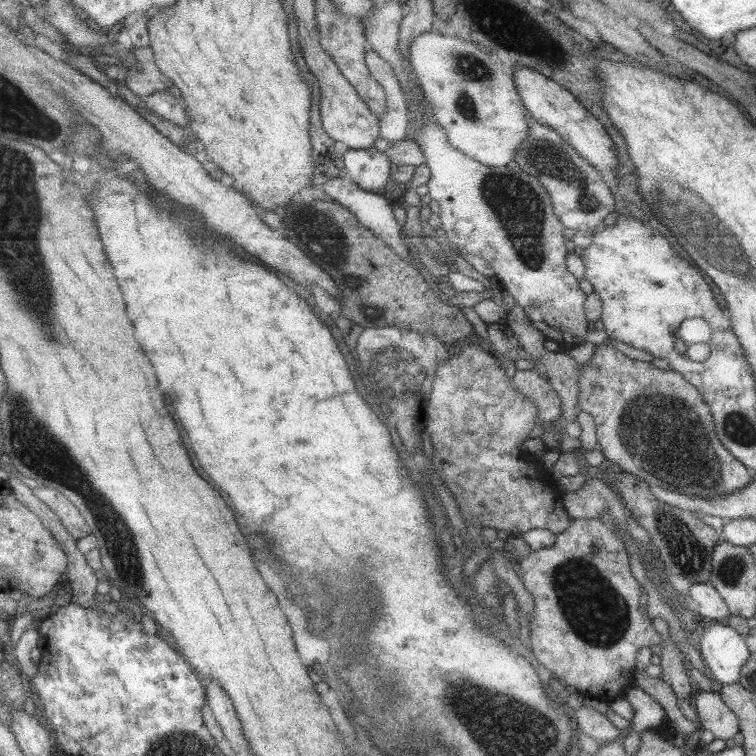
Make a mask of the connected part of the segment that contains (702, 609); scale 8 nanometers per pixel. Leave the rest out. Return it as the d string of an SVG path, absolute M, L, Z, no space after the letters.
M690 583L685 600L701 620L725 621L729 616L728 606L717 589L707 583Z

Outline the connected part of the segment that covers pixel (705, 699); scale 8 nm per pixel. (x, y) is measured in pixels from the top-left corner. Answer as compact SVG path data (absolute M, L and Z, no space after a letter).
M697 690L693 695L691 706L695 709L698 726L711 732L714 738L729 743L738 732L737 717L722 703L718 692Z

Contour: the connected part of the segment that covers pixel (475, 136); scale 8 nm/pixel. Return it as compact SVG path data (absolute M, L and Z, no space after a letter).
M436 30L418 34L410 42L408 62L417 85L430 104L435 122L445 130L447 140L463 154L485 166L505 166L512 161L517 146L528 131L525 117L529 117L514 89L512 75L504 66L491 62L489 55L462 37L448 37Z

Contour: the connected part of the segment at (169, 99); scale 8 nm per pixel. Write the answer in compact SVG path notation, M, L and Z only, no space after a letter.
M155 91L141 99L143 104L146 104L148 108L151 108L161 118L184 128L188 124L188 114L183 100L173 97L169 91Z

